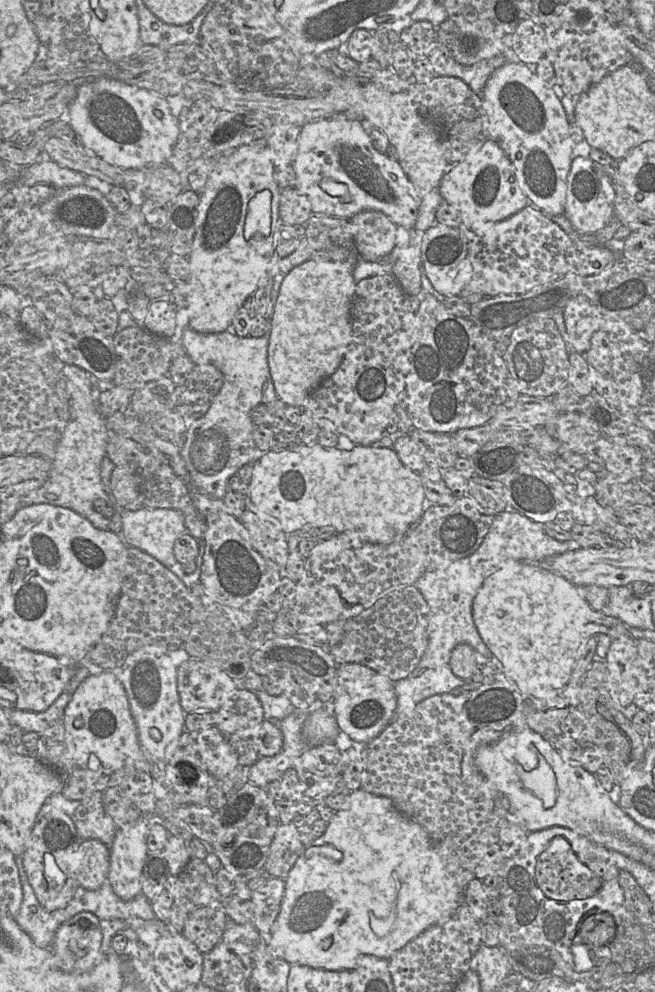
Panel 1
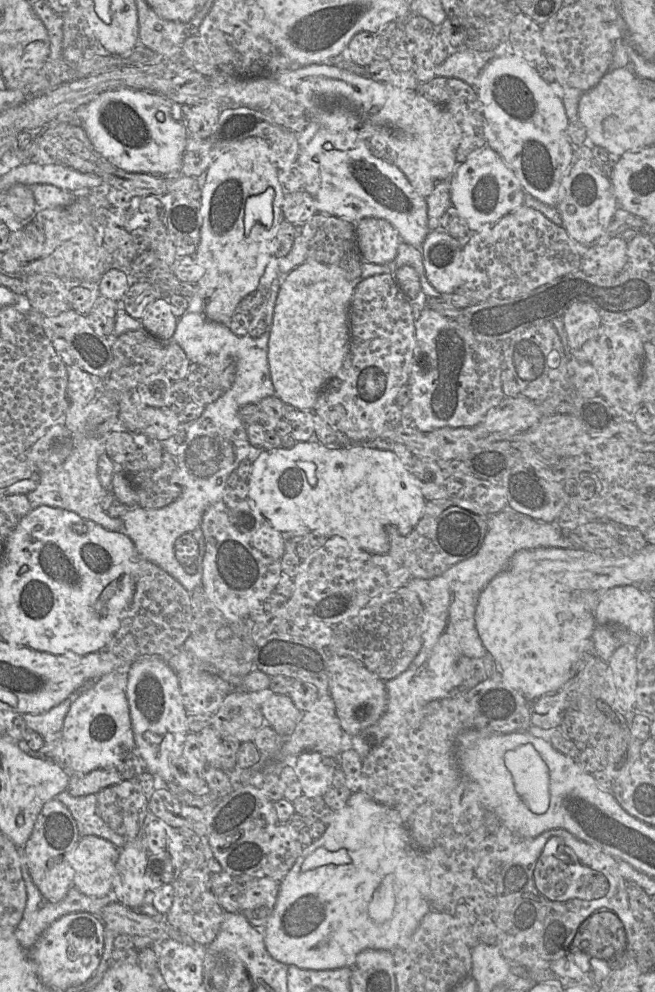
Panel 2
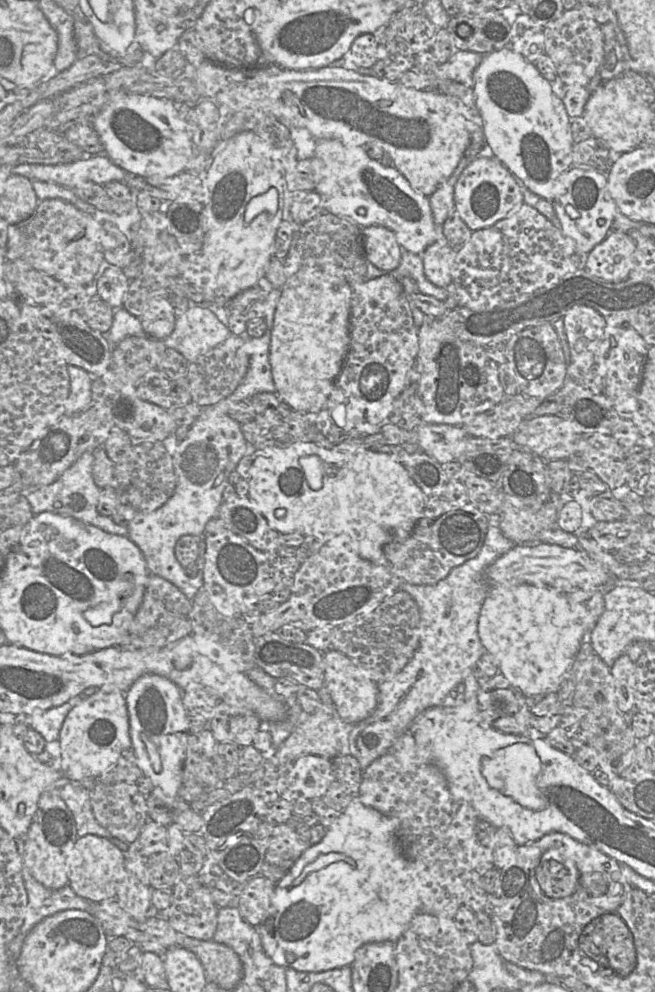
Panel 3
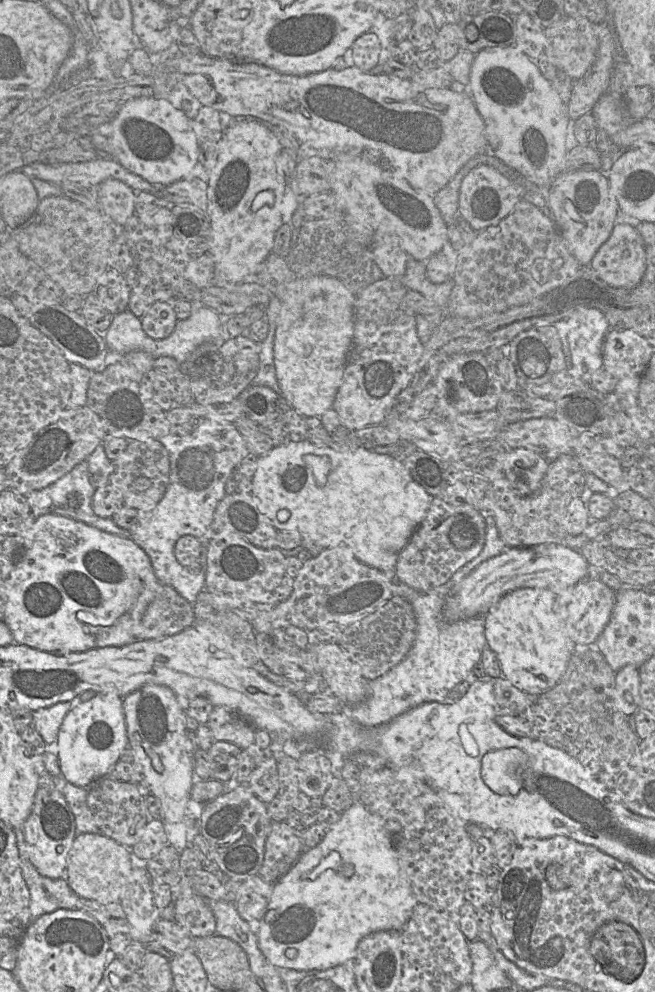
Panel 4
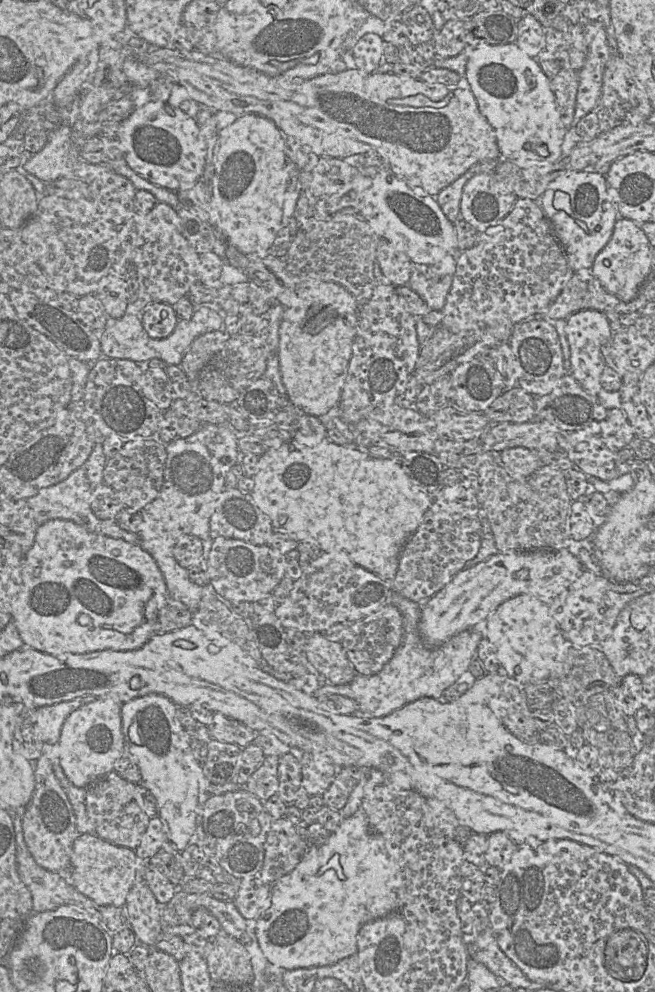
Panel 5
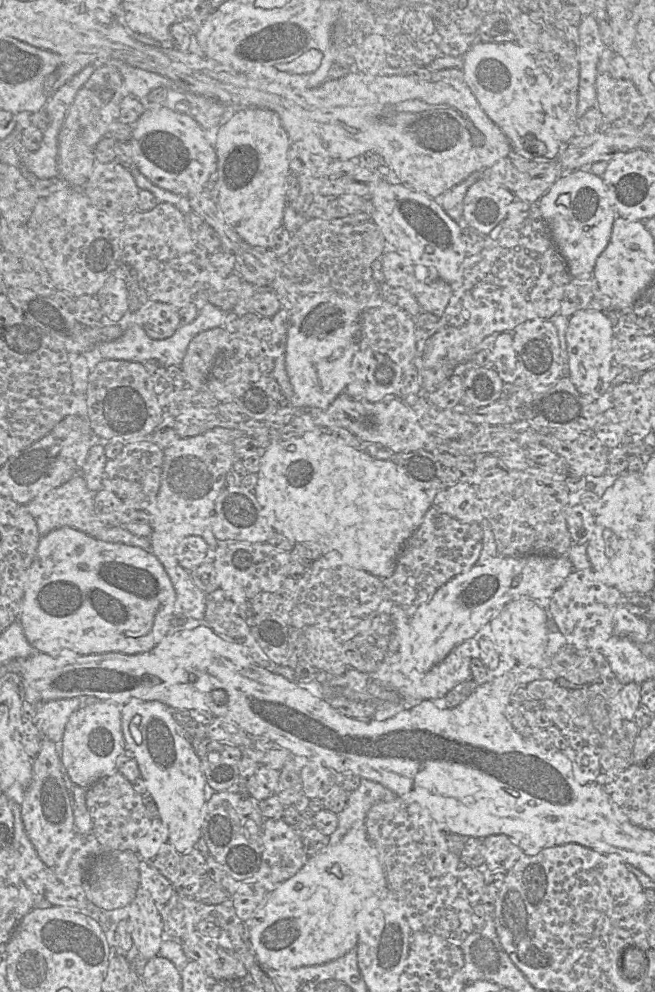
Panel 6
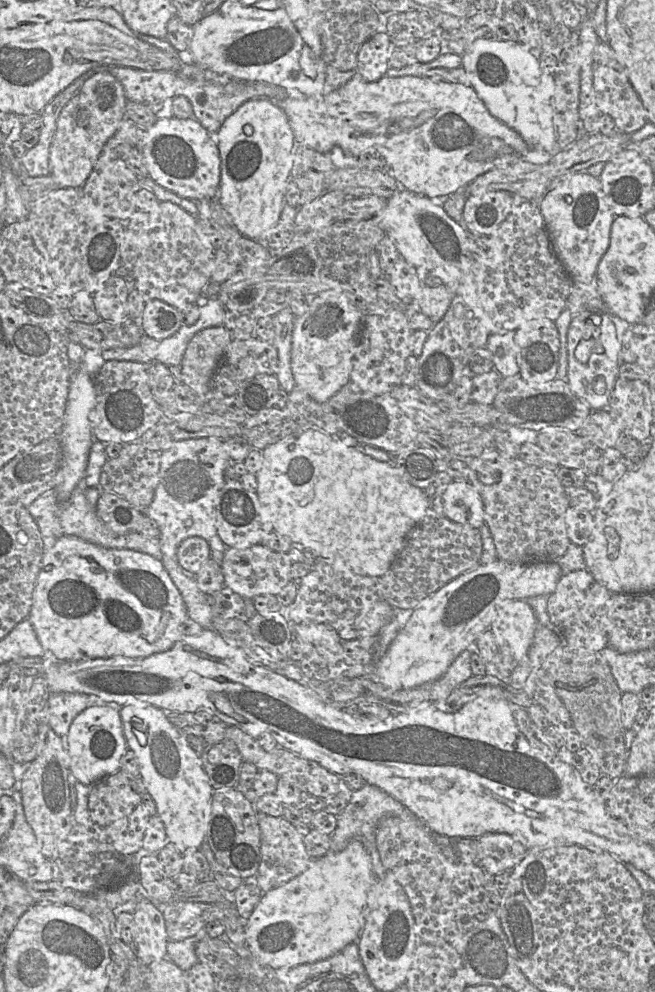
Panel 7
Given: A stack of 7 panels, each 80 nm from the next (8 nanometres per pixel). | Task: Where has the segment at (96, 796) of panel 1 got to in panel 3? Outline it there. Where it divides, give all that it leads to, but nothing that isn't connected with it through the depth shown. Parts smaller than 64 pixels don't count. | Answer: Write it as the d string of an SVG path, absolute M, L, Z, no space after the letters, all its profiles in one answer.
M63 780L60 786L60 797L73 814L76 823L77 836L96 835L111 841L124 853L128 849L126 844L113 837L95 819L90 799L90 790L94 783L75 784Z

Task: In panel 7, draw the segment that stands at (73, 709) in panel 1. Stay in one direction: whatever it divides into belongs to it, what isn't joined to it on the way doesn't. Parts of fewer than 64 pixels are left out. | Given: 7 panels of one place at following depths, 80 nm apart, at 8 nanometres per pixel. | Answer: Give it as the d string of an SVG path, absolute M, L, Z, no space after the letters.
M89 706L72 721L66 735L69 770L78 782L92 786L120 769L121 758L128 748L118 709L109 706Z

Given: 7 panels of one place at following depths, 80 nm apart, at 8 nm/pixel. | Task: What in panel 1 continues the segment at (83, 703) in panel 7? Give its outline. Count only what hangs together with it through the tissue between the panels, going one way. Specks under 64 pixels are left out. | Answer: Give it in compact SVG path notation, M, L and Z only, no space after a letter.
M62 692L54 703L43 712L32 712L19 709L9 710L9 720L23 732L42 733L57 720L62 719L64 710L72 694Z

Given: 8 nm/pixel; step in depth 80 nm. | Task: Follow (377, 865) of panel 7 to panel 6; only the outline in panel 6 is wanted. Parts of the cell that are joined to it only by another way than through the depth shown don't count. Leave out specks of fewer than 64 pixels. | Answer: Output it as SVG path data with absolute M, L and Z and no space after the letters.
M361 779L359 787L349 793L344 809L338 815L338 828L332 833L330 845L337 844L356 824L364 823L370 808L377 802L390 801L396 797L393 791L378 782Z

